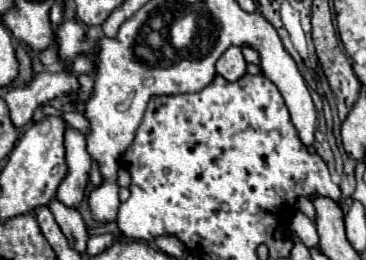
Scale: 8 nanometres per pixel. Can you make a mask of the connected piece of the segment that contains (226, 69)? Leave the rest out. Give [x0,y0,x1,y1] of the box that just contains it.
[216,47,246,81]

